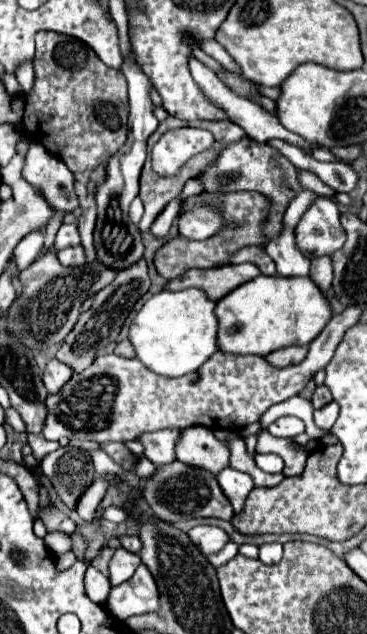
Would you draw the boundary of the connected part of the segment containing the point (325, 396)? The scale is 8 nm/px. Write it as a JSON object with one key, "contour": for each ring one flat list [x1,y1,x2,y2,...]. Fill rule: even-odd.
{"contour":[[317,386,313,392,313,408,323,408,325,404,329,404,333,398,329,396,329,390,325,386]]}

